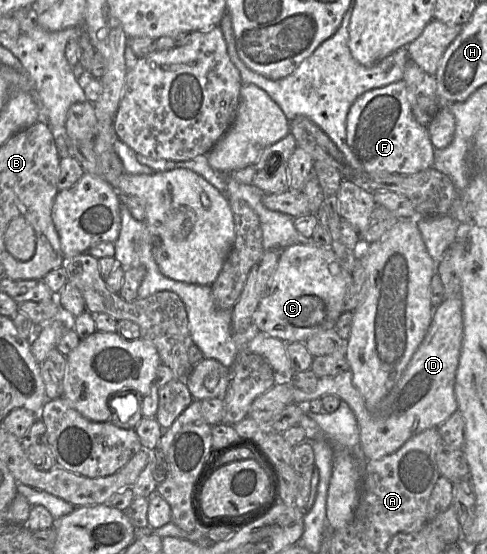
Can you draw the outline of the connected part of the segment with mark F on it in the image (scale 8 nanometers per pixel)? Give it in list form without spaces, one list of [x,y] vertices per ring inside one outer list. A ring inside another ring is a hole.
[[[403,80],[359,96],[346,115],[344,133],[346,144],[360,162],[362,170],[367,173],[411,175],[433,167],[435,149],[427,127],[419,124],[413,116],[407,86]]]

